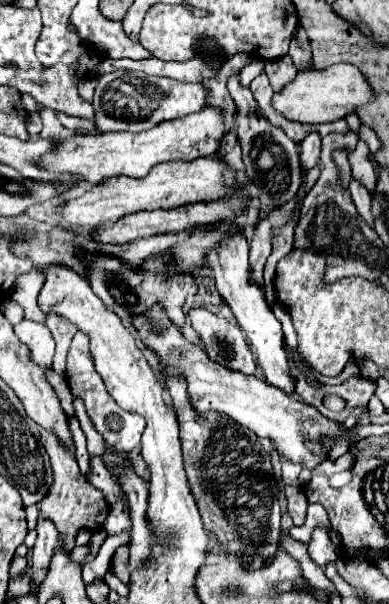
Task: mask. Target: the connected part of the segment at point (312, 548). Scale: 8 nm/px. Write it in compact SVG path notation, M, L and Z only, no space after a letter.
M317 526L312 534L312 540L309 542L309 556L319 566L327 566L327 562L335 560L339 556L335 544L329 540L329 532L323 526Z

